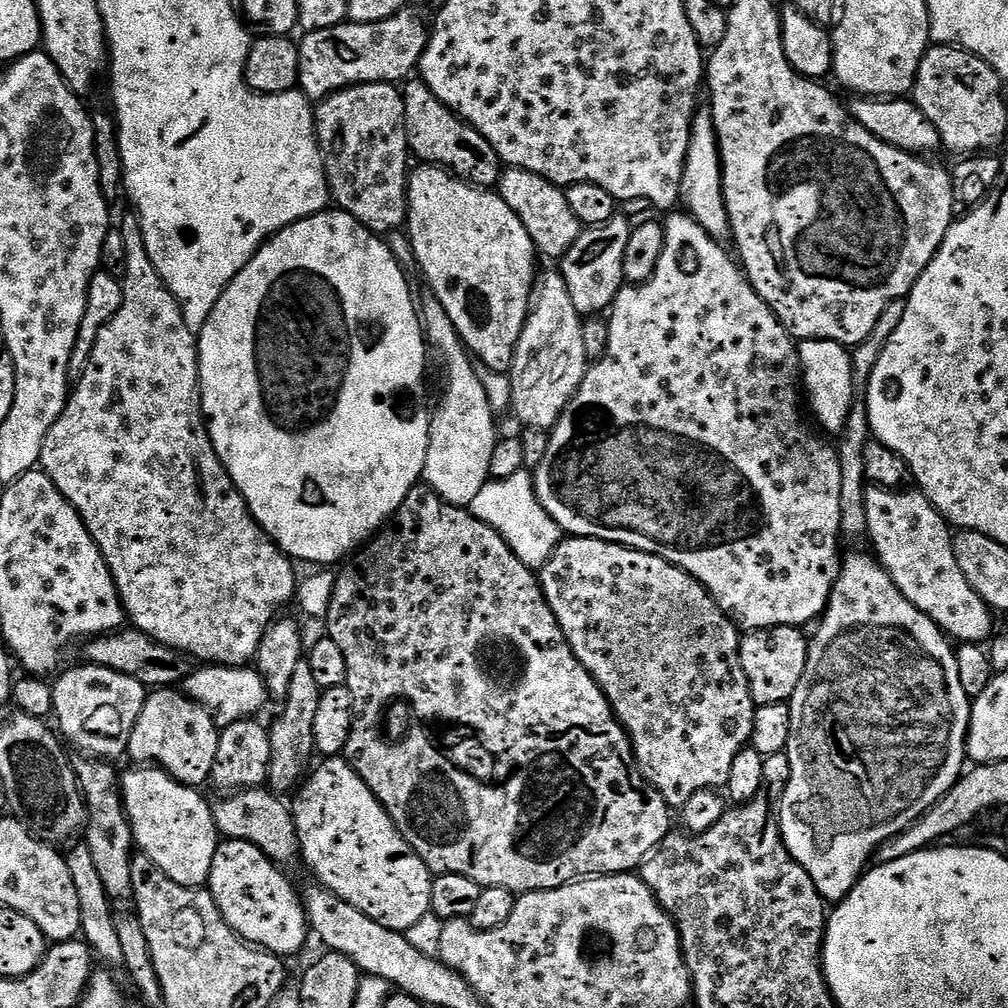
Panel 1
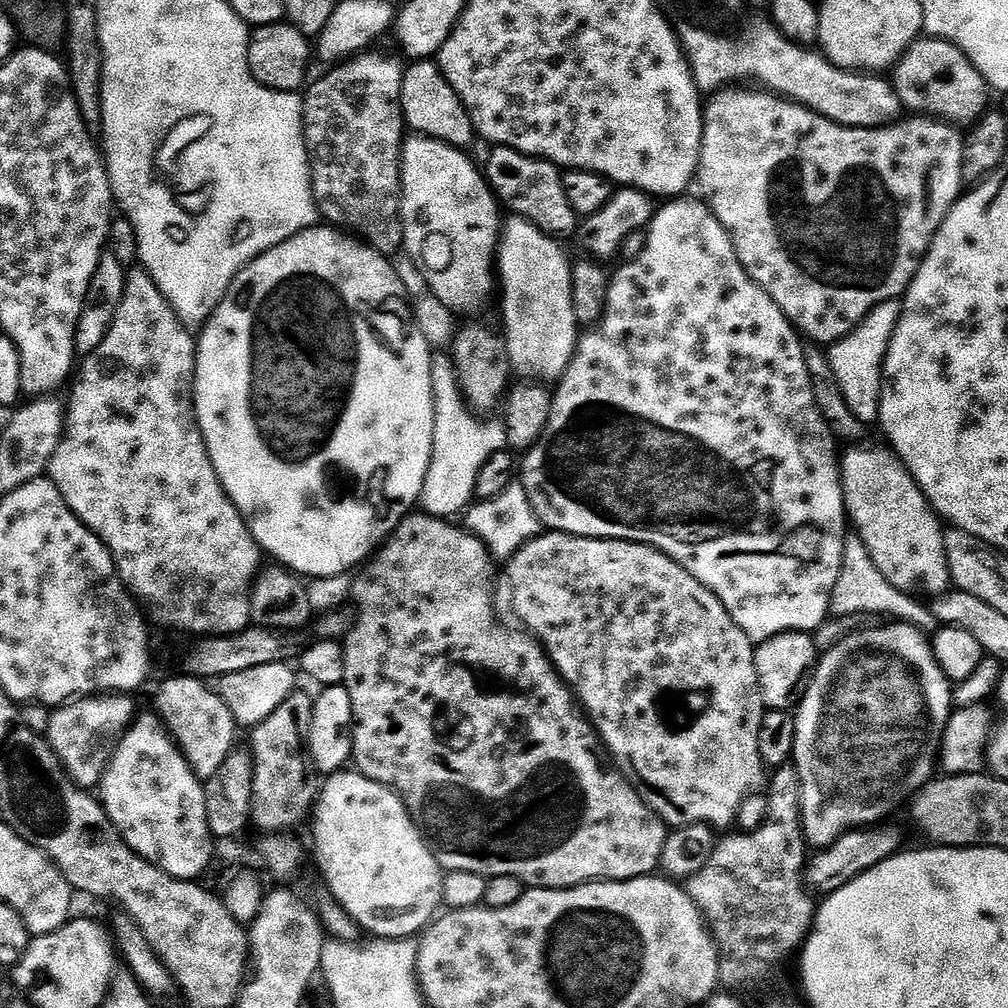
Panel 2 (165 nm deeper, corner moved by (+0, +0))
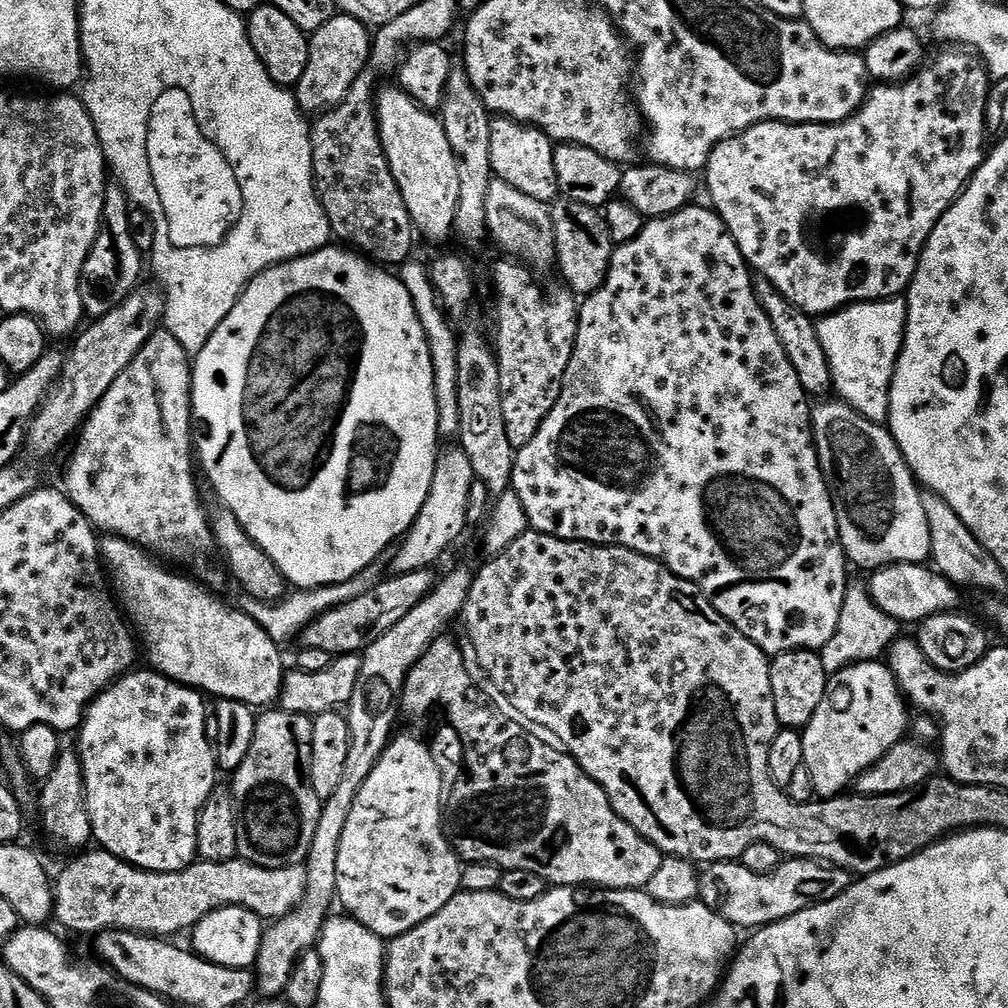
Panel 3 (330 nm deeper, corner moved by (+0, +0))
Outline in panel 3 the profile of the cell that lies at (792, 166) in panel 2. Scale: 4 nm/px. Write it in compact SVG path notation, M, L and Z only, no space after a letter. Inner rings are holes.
M944 50L941 56L936 56L927 61L921 67L920 71L915 72L909 80L905 80L899 84L881 83L879 86L873 87L869 91L868 99L864 105L856 112L849 120L843 120L840 124L783 124L781 120L768 120L764 124L755 124L752 128L747 128L745 132L740 132L737 136L731 136L728 140L722 140L713 148L712 153L708 156L708 161L702 173L704 184L708 187L708 196L711 207L714 209L717 216L720 217L722 223L728 227L728 233L734 238L734 242L738 246L738 250L744 256L744 260L749 266L749 269L756 276L765 276L770 282L774 282L774 286L778 286L778 290L790 302L794 302L794 306L798 306L804 313L813 318L827 316L830 312L837 312L840 308L847 308L850 304L859 304L861 302L871 302L873 300L891 300L899 297L901 294L907 293L908 285L911 284L916 267L920 261L922 250L926 246L926 242L930 238L930 234L934 230L934 226L942 218L942 214L946 214L946 210L952 205L960 193L968 186L968 181L975 176L980 165L986 159L986 147L984 148L984 140L986 141L986 133L984 130L984 103L988 97L990 87L990 77L988 69L984 67L984 61L979 56L968 50Z

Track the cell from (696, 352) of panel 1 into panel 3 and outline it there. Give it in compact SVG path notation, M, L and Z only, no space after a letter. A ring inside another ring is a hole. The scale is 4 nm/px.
M689 206L677 212L672 212L669 216L657 216L649 219L645 223L642 234L638 234L638 238L613 247L612 261L609 264L604 285L597 292L588 296L579 305L579 309L578 334L570 354L570 366L566 366L566 374L564 375L558 402L554 406L554 410L550 410L550 414L546 414L538 434L534 434L534 438L530 438L527 446L519 449L516 453L516 461L512 471L511 491L518 494L522 506L526 510L526 518L529 525L535 531L547 536L557 536L563 540L581 540L583 544L602 544L618 548L629 548L638 554L650 557L652 560L659 560L678 578L689 580L691 584L698 585L700 591L708 597L708 601L714 606L714 610L718 610L718 614L722 614L722 618L730 621L735 628L742 630L742 634L746 634L746 638L750 638L750 642L754 642L763 652L768 653L769 657L778 656L781 652L789 652L799 648L811 648L813 650L824 648L826 642L830 642L830 638L834 638L834 630L838 630L838 618L842 614L842 602L850 580L849 577L847 578L847 570L844 569L846 557L844 548L840 544L836 511L832 505L832 491L828 489L828 483L820 469L816 446L812 438L813 405L810 403L809 396L802 390L802 382L798 382L798 374L794 374L794 366L790 366L790 358L786 358L786 350L782 350L782 342L778 342L778 334L774 334L774 326L770 326L770 318L766 318L766 314L762 310L760 300L756 296L753 273L744 260L744 256L738 250L734 238L728 233L728 227L722 223L715 211L708 206L705 206L705 208Z

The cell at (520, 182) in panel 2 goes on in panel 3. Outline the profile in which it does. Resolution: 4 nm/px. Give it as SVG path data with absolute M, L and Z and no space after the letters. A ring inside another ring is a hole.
M496 116L490 126L490 166L495 179L510 182L514 190L522 190L522 194L536 199L543 206L551 205L557 199L560 187L558 174L554 174L554 142L533 124L520 124L516 120L509 120L506 116Z

